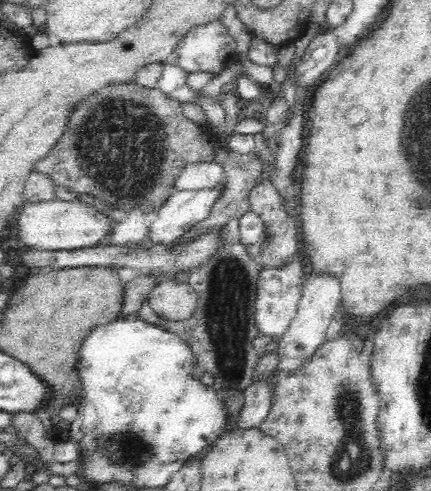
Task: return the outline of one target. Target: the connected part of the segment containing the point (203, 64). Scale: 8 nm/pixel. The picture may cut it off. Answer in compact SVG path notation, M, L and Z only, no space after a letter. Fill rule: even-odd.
M221 20L201 24L190 28L177 40L175 48L171 54L165 58L165 64L175 65L187 72L208 72L213 76L221 74L227 70L231 64L238 60L237 45L235 39L229 35L227 28L223 26Z

